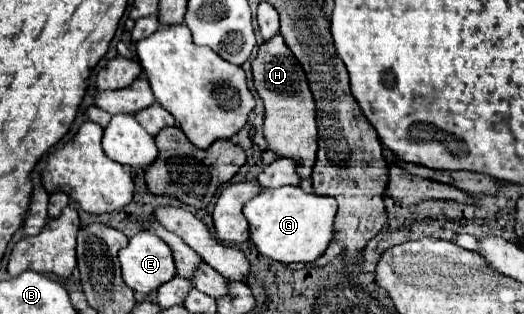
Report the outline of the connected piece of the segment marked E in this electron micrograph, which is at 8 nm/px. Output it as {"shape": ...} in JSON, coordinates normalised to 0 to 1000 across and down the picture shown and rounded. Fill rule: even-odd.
{"shape":[[[269,736],[261,742],[246,780],[239,793],[227,799],[227,831],[231,831],[231,863],[235,863],[235,895],[261,933],[288,933],[300,914],[307,914],[311,901],[326,895],[338,876],[334,857],[334,831],[330,831],[330,806],[323,793],[323,780],[315,768],[307,768],[307,755],[300,755],[292,736]]]}

